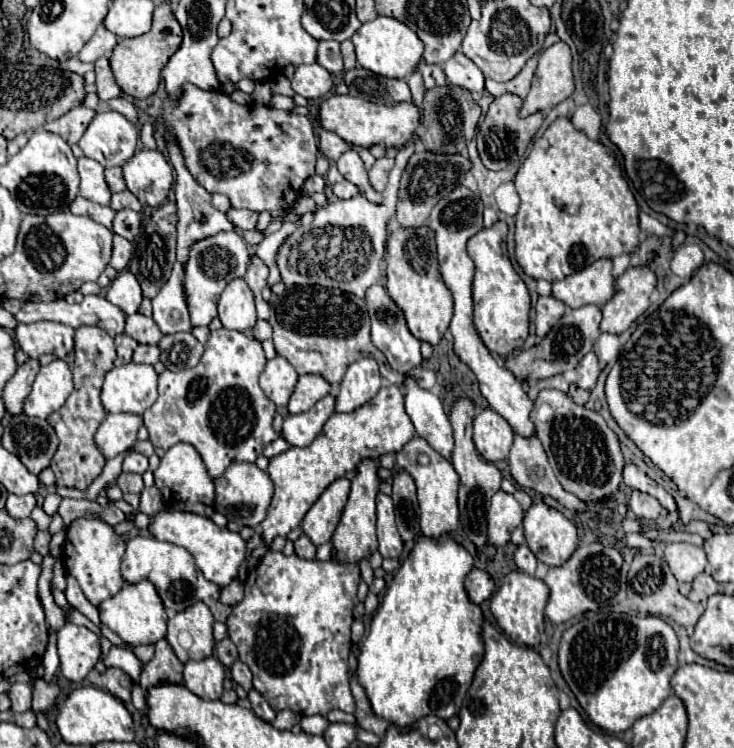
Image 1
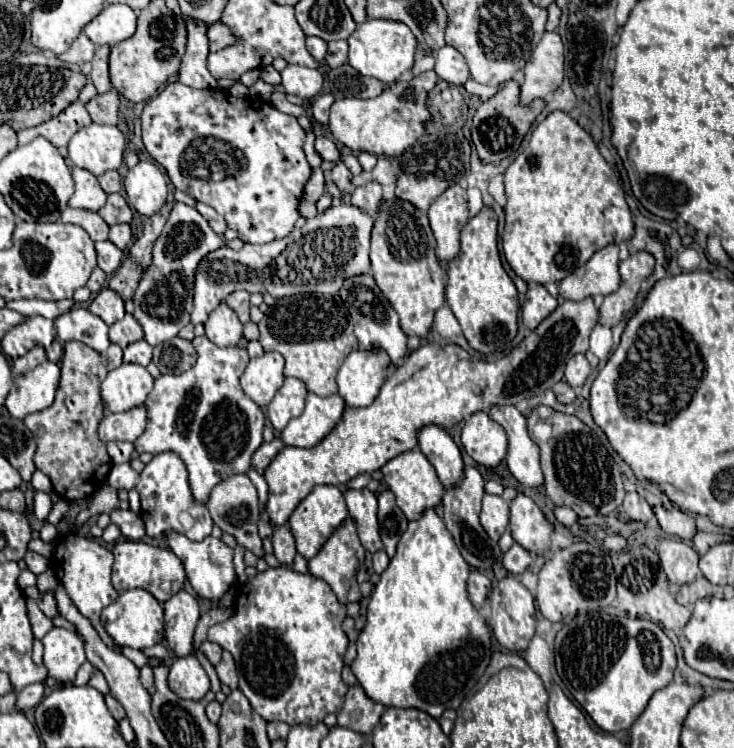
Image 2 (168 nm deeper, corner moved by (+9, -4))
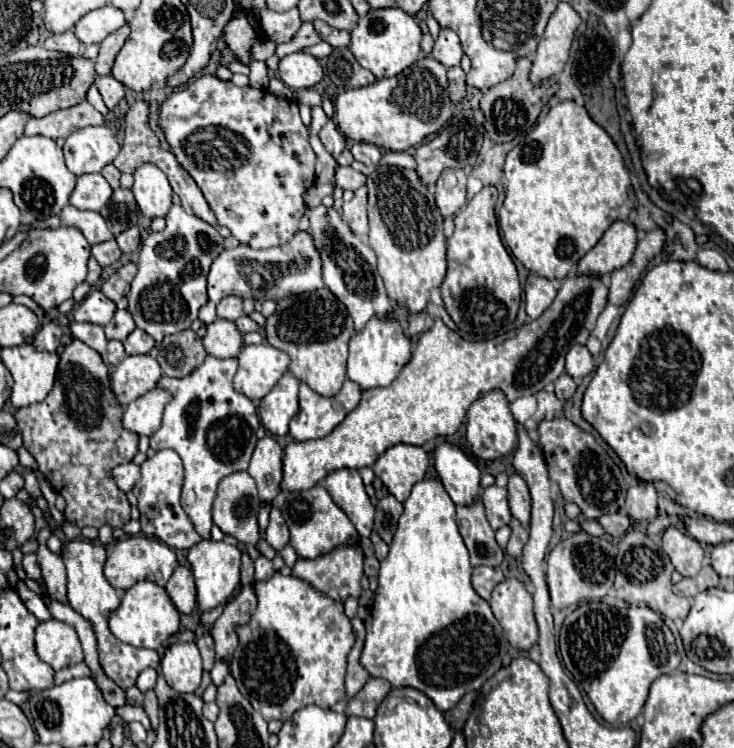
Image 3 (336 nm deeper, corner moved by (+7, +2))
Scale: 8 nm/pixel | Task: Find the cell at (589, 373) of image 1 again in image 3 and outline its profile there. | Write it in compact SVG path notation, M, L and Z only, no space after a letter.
M576 344L576 346L572 346L572 350L568 350L568 354L566 354L566 372L568 372L572 378L580 380L580 378L584 378L586 374L590 374L592 368L594 368L592 354L588 352L586 346Z

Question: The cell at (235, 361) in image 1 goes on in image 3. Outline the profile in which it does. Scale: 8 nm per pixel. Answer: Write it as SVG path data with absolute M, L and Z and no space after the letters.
M206 356L204 364L186 378L162 376L158 386L172 394L172 400L164 408L162 426L150 436L154 450L170 448L184 462L184 486L180 506L188 514L202 538L210 538L212 528L212 502L216 498L218 482L238 470L246 470L256 446L256 430L260 428L256 406L250 398L232 388L232 376L236 374L238 360L220 360Z

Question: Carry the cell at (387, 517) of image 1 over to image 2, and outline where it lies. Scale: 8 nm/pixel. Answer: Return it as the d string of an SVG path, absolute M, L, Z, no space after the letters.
M362 488L362 490L346 490L344 498L348 504L348 514L356 520L362 546L372 554L378 550L384 550L380 532L378 532L378 516L376 516L378 500L376 500L376 496L368 488Z

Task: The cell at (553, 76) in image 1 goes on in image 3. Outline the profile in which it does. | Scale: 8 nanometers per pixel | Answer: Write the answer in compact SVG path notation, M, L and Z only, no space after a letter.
M560 2L538 42L538 50L532 60L530 72L532 82L556 78L564 70L578 26L580 26L578 12L572 8L570 2Z

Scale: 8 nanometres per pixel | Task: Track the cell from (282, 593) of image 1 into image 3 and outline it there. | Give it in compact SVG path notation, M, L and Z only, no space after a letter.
M276 572L270 580L264 580L264 582L256 582L256 594L258 594L258 608L256 612L252 614L250 622L242 628L238 628L238 636L240 636L240 644L232 656L232 676L240 688L240 692L250 700L250 704L254 706L256 712L262 714L264 720L280 720L280 722L286 722L296 710L308 706L308 704L316 704L320 708L332 708L336 702L340 702L346 694L344 690L344 676L346 676L346 658L354 646L354 632L352 632L352 626L350 626L350 620L348 616L344 614L344 606L342 602L336 602L324 594L320 594L318 590L314 590L308 582L296 578L296 576L282 576L280 572Z

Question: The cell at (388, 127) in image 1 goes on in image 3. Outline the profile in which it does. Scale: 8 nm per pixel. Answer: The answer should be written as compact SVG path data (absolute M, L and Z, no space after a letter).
M420 58L394 78L376 80L372 86L350 88L336 102L336 124L354 142L376 144L384 150L404 152L438 132L452 116L454 102L448 96L446 66L434 58Z

